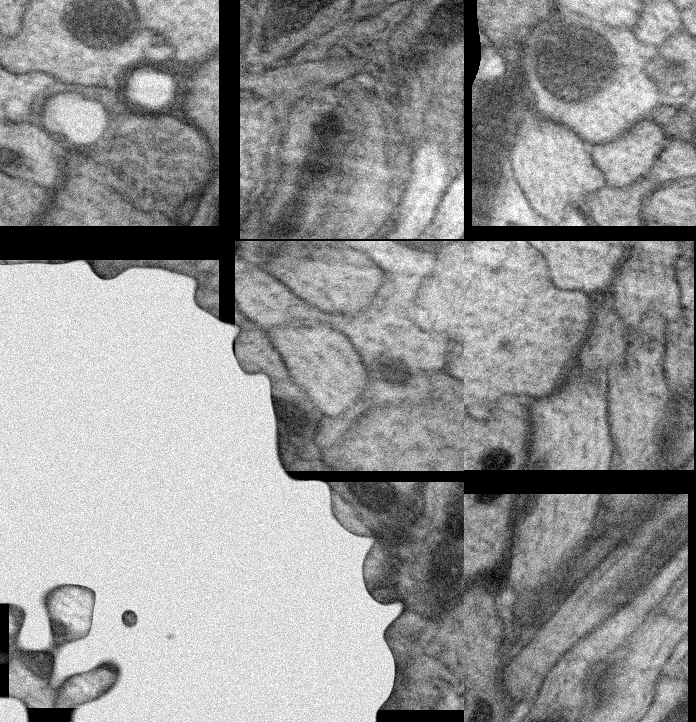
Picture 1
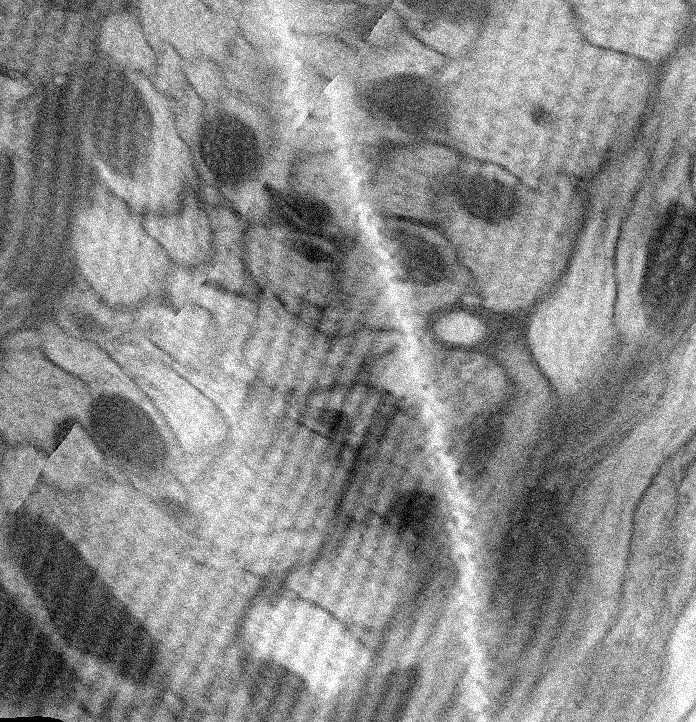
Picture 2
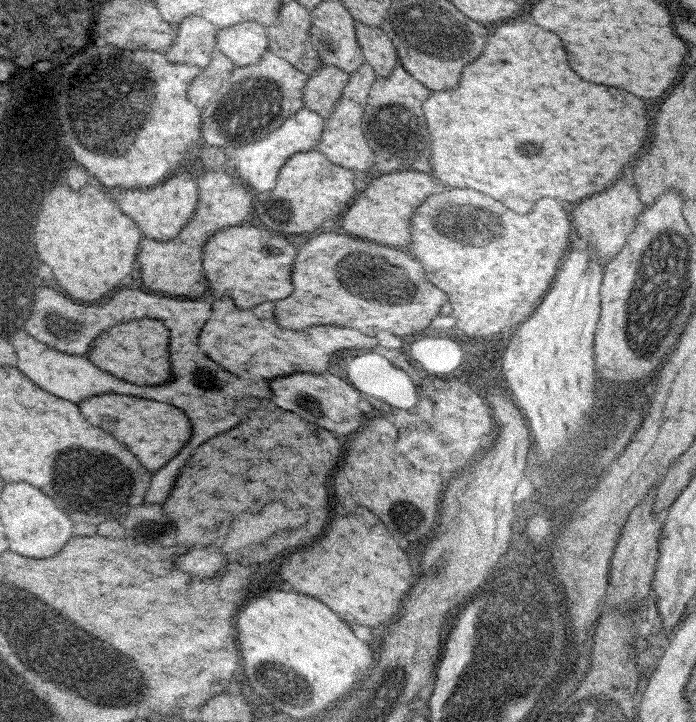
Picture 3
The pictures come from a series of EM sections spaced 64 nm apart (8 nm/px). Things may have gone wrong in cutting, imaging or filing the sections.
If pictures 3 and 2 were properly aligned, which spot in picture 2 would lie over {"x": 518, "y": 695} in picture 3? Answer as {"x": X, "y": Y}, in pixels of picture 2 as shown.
{"x": 540, "y": 650}

